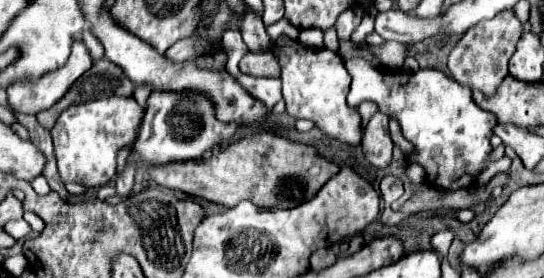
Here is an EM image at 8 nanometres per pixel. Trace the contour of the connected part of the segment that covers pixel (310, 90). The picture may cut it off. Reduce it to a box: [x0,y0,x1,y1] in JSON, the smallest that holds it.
[272,36,361,144]

